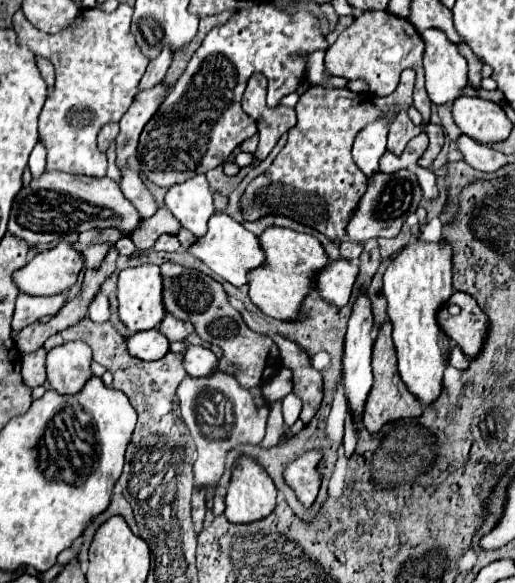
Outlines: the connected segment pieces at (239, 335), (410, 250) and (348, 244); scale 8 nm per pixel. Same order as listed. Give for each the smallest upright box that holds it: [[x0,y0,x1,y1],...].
[[160,263,282,389],[384,239,452,407],[340,239,364,261]]

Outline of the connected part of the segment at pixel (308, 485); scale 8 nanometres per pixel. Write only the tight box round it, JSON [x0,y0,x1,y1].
[284,451,322,509]

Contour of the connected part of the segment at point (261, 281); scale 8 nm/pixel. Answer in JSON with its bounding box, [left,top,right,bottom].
[250,227,328,321]

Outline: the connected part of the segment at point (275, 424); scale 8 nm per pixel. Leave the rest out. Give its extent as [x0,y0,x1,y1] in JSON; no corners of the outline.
[260,401,284,449]

